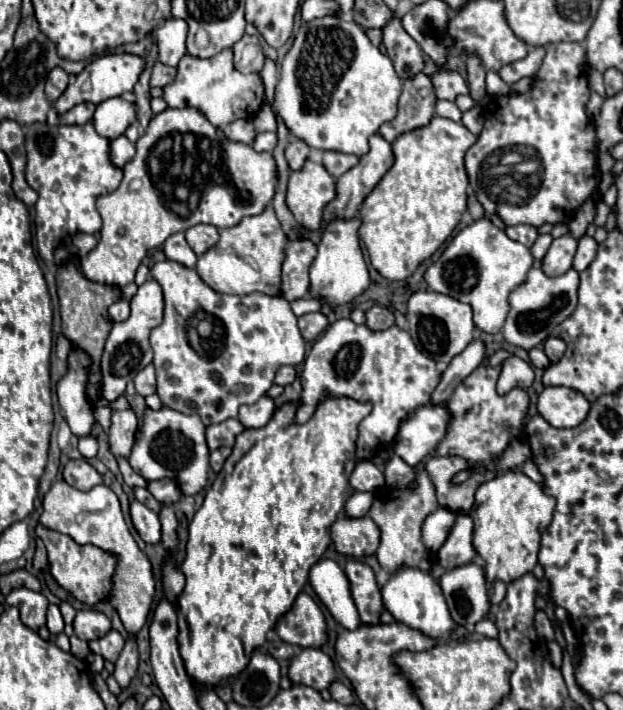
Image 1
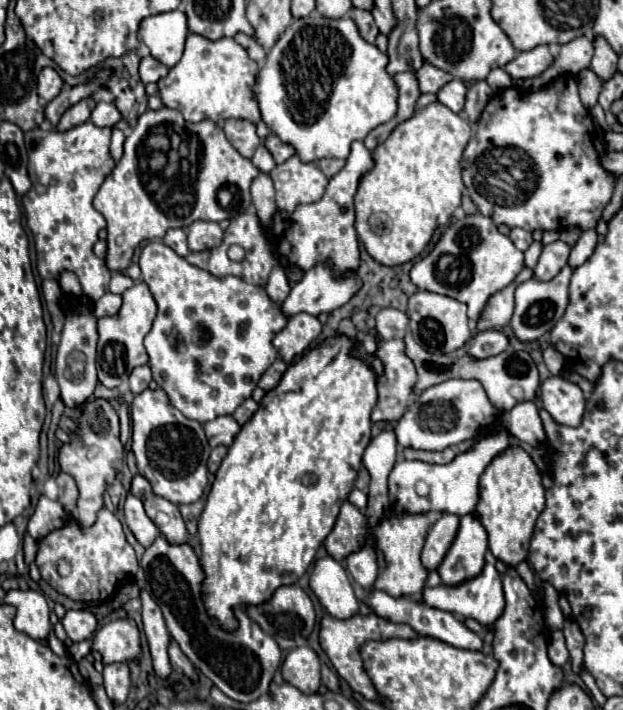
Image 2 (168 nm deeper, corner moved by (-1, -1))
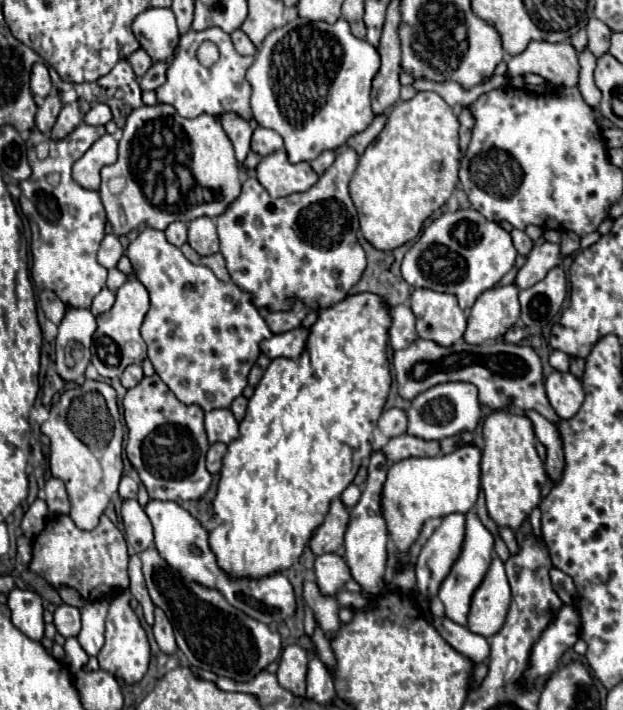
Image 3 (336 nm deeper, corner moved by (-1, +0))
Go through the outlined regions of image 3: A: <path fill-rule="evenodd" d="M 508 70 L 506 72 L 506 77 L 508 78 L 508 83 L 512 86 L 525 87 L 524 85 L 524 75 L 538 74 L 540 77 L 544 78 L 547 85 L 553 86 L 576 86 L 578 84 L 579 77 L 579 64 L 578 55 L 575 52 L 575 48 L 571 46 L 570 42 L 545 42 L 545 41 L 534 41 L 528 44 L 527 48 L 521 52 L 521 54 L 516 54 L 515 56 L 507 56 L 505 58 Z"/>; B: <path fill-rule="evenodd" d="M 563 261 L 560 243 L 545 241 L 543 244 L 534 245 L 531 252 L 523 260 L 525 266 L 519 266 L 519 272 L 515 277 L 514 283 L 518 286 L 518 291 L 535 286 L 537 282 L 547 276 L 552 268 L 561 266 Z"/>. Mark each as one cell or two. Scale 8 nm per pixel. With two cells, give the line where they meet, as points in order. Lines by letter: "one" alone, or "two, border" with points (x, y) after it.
A: one
B: one

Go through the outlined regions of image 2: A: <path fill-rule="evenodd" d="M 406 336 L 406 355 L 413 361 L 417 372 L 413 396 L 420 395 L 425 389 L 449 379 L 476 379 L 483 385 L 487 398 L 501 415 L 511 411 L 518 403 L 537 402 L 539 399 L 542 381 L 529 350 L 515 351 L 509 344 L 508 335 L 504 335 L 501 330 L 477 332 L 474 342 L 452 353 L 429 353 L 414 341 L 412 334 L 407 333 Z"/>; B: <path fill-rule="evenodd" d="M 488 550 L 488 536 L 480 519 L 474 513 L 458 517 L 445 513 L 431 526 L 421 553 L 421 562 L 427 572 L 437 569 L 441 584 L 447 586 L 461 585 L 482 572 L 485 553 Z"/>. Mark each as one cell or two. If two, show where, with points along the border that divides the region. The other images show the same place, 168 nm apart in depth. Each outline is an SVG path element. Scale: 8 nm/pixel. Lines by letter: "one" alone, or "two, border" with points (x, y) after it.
A: two, border (466, 347), (465, 349), (476, 358), (492, 356), (509, 347)
B: two, border (460, 517), (456, 534), (438, 568)

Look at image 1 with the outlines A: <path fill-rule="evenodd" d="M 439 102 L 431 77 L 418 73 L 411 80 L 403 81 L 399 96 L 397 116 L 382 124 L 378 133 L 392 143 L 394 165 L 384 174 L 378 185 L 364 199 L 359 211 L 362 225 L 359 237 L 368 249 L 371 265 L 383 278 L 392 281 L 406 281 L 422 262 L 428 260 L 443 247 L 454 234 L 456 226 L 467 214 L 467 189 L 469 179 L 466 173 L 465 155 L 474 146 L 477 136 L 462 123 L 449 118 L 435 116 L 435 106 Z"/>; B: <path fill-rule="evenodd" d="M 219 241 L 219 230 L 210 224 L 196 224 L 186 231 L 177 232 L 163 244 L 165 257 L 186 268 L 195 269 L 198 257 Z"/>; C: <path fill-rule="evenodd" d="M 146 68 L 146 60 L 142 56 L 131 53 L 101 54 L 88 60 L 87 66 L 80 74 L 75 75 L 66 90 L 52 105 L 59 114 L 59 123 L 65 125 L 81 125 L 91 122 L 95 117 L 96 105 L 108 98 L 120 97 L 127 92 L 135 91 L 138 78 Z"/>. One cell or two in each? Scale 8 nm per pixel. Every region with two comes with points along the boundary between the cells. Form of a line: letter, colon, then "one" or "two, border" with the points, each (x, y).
A: two, border (435, 117), (422, 127), (402, 133), (393, 143)
B: two, border (185, 231), (185, 241), (198, 256)
C: two, border (95, 105), (90, 102), (77, 103), (60, 115)

